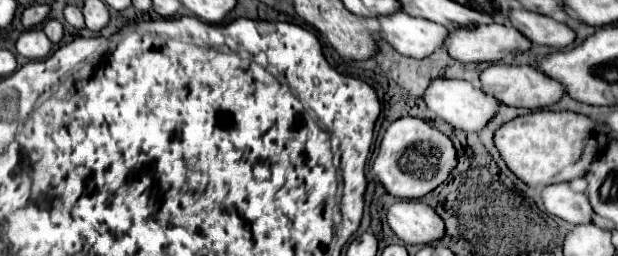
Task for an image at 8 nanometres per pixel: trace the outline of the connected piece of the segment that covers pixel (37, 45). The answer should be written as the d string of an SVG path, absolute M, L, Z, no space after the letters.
M40 28L26 30L16 40L16 52L28 60L42 60L48 56L52 42L44 36Z

